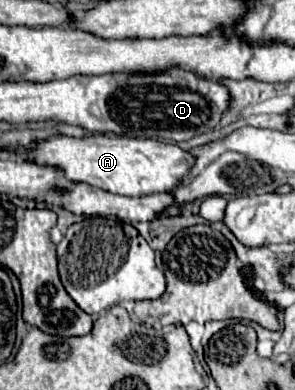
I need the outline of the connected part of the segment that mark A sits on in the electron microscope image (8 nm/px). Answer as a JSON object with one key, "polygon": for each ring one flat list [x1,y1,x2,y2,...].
{"polygon":[[58,135,54,139,42,141,36,145,34,151,24,151,24,157,36,161,36,163,48,163,50,167,62,167,66,177,74,183,82,181,92,187,100,187,110,193,118,195,128,195,128,197,142,197,142,195,152,195,152,193,170,193,174,191,180,181,188,175,188,171,194,165,194,155,190,151,180,149,178,145,170,145,158,139,134,139,134,137,124,137,124,135,88,135,84,139,76,137,66,137]]}

